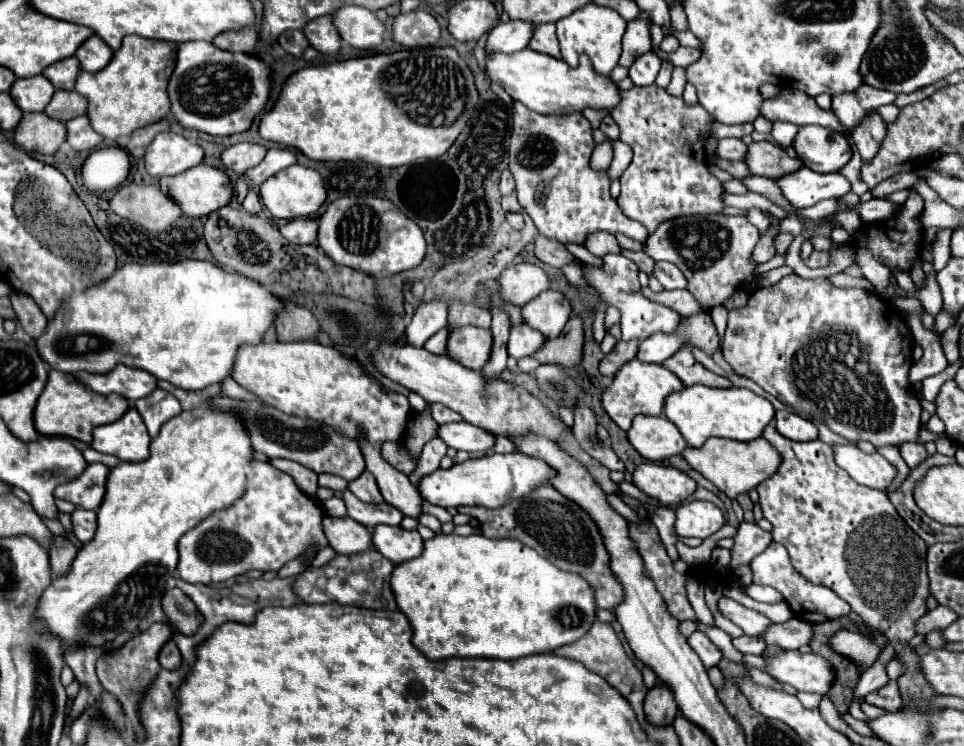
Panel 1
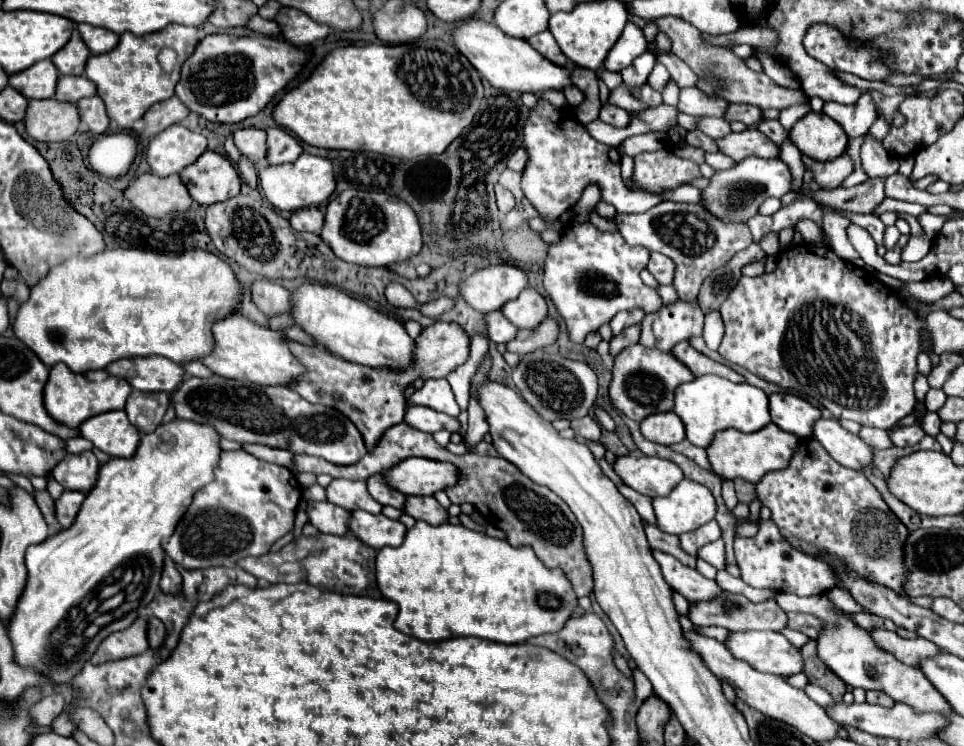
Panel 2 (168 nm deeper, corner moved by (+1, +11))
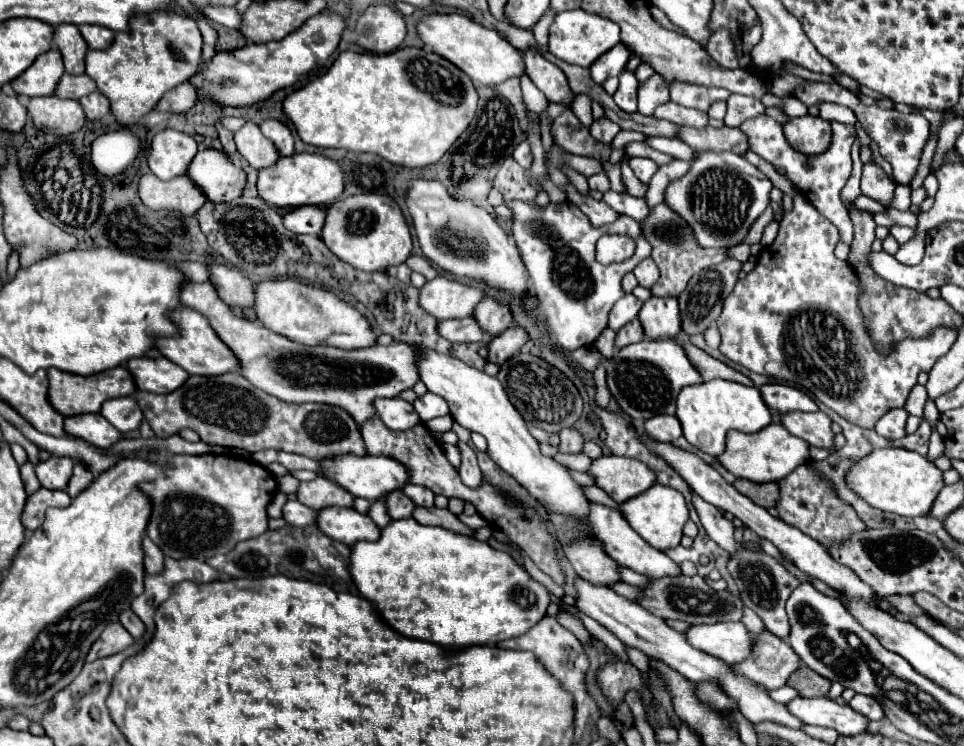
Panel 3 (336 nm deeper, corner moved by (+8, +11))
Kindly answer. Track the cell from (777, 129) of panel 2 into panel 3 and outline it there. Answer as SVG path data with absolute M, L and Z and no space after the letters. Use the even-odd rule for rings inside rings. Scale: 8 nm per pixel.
M762 114L756 116L752 120L746 120L740 130L748 136L750 140L750 148L752 152L756 152L758 156L762 156L764 160L768 160L770 164L774 164L776 168L784 170L786 176L794 182L794 186L808 196L808 200L812 202L812 206L832 224L836 224L838 232L840 232L840 240L848 246L852 246L854 240L854 230L852 230L852 222L850 216L840 200L840 190L844 188L846 180L850 178L852 172L852 160L850 160L850 146L856 140L856 128L850 124L842 124L842 122L832 122L832 144L830 148L820 154L820 156L806 156L802 152L796 152L790 144L786 144L786 138L782 134L782 124L776 122L774 118Z

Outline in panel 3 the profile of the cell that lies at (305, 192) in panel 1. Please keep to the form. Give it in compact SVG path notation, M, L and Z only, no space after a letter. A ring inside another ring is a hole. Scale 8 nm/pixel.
M292 154L282 156L270 168L262 168L258 172L258 194L272 206L280 208L296 208L296 206L320 206L331 204L344 190L344 176L338 164L330 158L318 154Z

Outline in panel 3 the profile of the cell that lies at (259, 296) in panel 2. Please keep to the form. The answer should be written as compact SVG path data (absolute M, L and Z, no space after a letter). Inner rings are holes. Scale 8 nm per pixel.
M210 264L210 282L216 286L220 298L228 306L238 306L238 308L252 308L254 306L256 284L250 278L242 276L240 270Z

